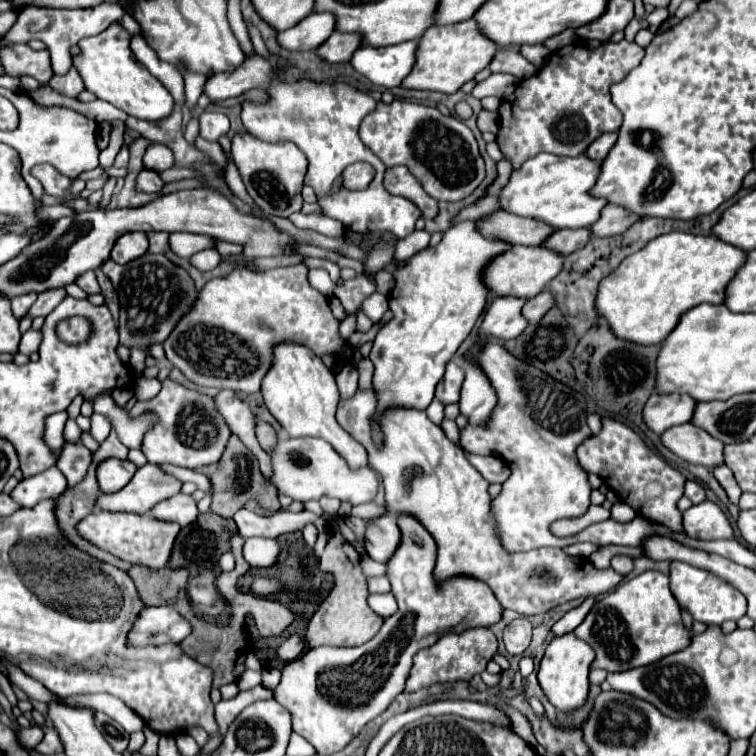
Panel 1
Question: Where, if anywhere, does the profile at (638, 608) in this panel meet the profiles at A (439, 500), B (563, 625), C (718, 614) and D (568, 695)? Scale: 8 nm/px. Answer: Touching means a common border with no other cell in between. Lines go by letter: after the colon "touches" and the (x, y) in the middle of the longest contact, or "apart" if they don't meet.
A: touches (611, 590)
B: touches (586, 615)
C: touches (673, 594)
D: touches (590, 648)

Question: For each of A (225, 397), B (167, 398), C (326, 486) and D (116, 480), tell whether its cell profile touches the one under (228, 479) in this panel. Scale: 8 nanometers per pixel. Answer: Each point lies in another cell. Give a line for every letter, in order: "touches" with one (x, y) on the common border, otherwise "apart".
A: touches (251, 453)
B: touches (221, 454)
C: touches (271, 485)
D: apart

